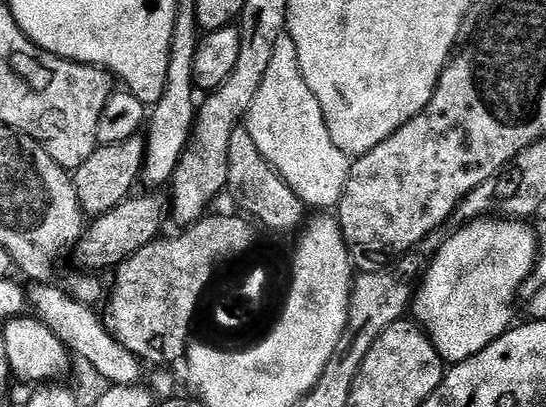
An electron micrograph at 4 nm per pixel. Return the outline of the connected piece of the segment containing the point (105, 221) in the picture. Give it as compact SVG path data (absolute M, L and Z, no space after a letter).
M146 191L143 197L131 195L121 201L115 209L104 215L93 218L87 224L82 237L78 240L76 254L83 270L110 269L127 261L140 247L148 247L148 243L159 240L162 228L168 221L168 201L158 191Z

